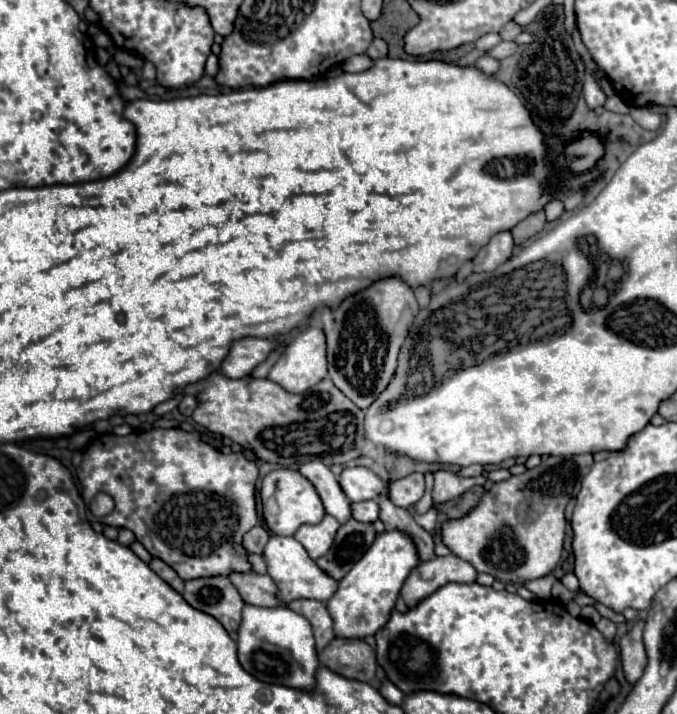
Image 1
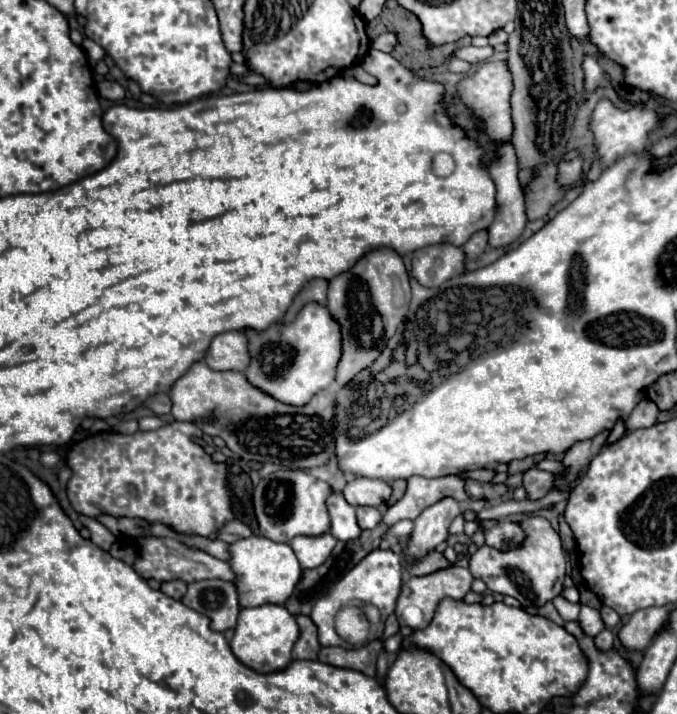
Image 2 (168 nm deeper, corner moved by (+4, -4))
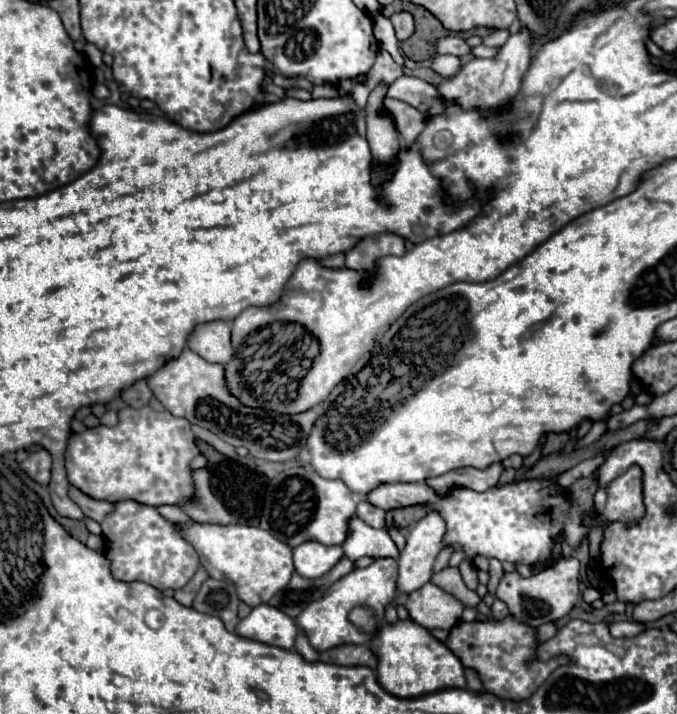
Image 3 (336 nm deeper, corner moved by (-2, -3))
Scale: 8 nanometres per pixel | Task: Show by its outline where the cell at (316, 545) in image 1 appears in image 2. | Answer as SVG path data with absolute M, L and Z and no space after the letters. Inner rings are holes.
M332 534L324 536L296 536L290 542L300 566L306 568L318 568L324 564L324 560L332 554L336 546L336 538Z

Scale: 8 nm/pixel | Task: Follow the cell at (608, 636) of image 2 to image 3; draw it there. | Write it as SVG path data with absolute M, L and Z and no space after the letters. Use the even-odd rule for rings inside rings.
M620 621L620 623L610 625L612 637L634 637L634 635L638 635L642 631L644 631L644 625L634 623L634 621Z

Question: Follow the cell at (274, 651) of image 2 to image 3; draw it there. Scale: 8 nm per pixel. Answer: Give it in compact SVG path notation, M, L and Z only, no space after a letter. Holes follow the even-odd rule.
M264 603L254 607L250 615L238 623L236 635L282 649L292 649L298 635L298 625L280 609Z

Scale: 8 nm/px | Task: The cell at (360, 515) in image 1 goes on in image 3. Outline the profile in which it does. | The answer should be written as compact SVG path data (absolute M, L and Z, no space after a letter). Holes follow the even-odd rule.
M360 501L360 503L358 503L356 515L358 515L364 523L368 523L370 527L374 527L374 529L384 529L384 527L386 527L386 521L384 521L386 511L370 505L368 501Z

